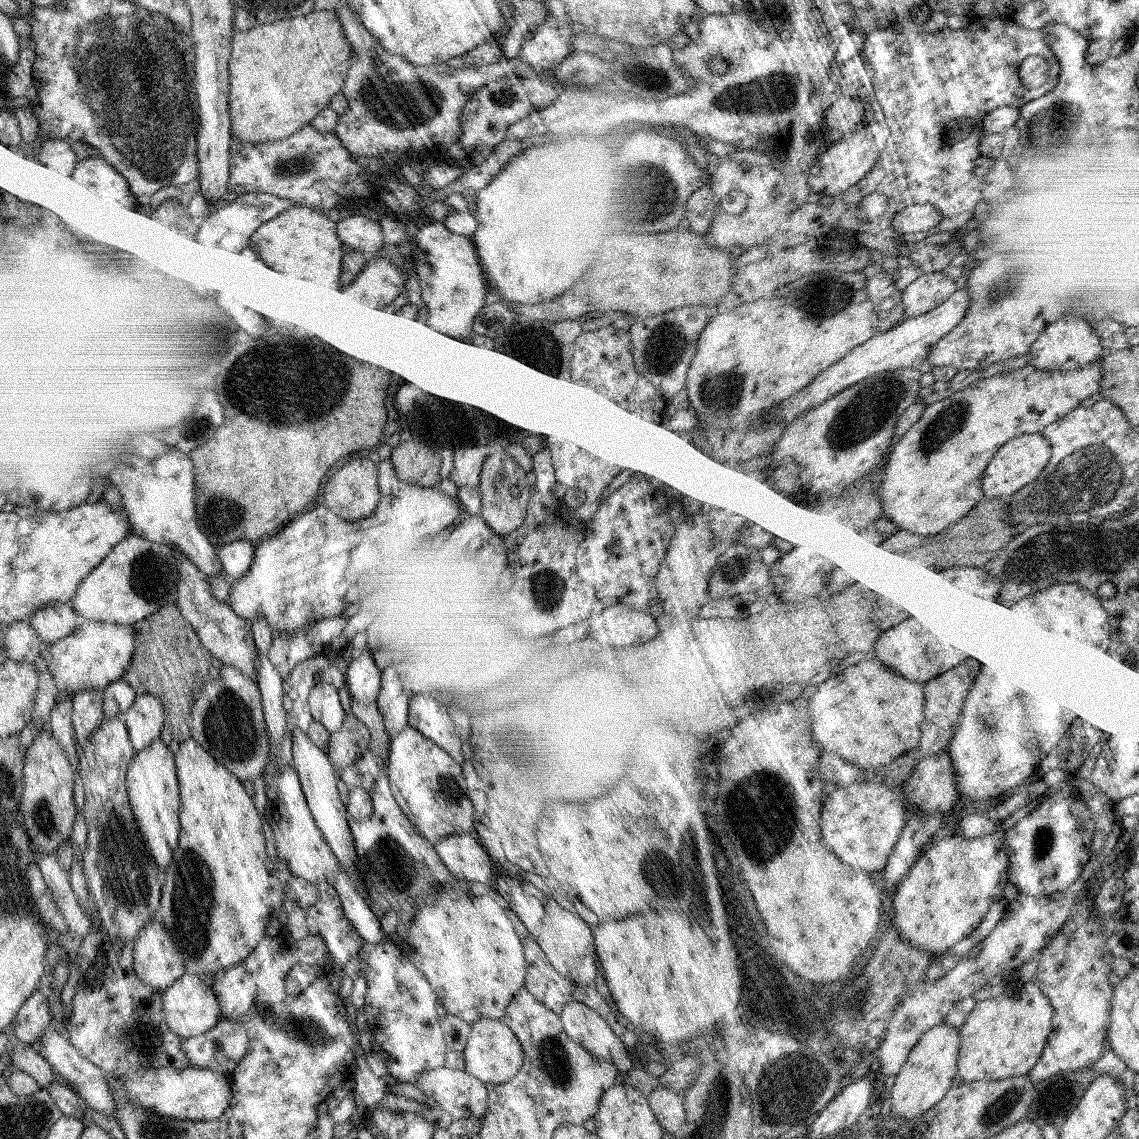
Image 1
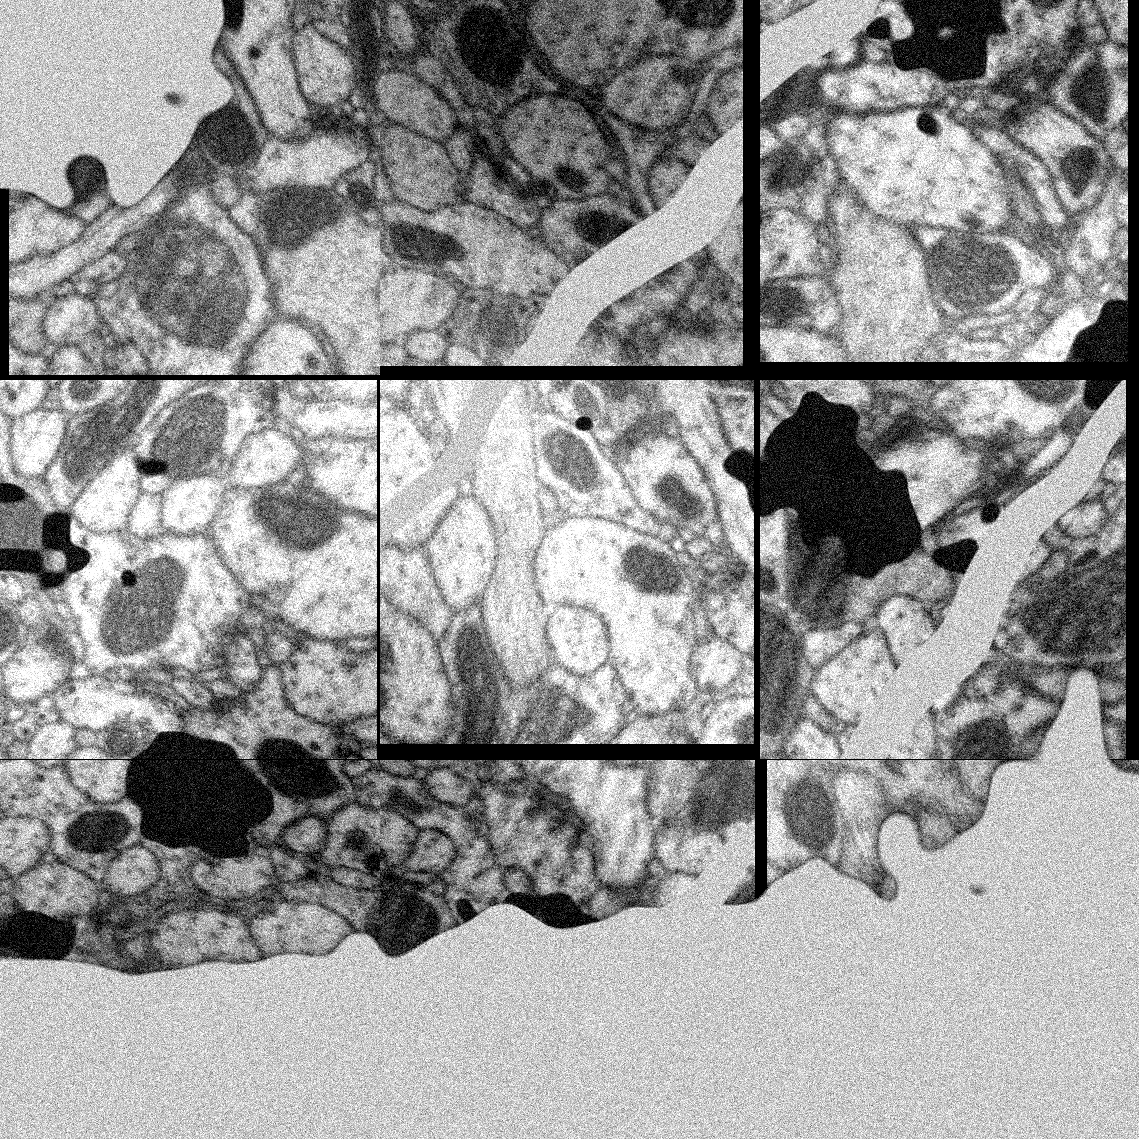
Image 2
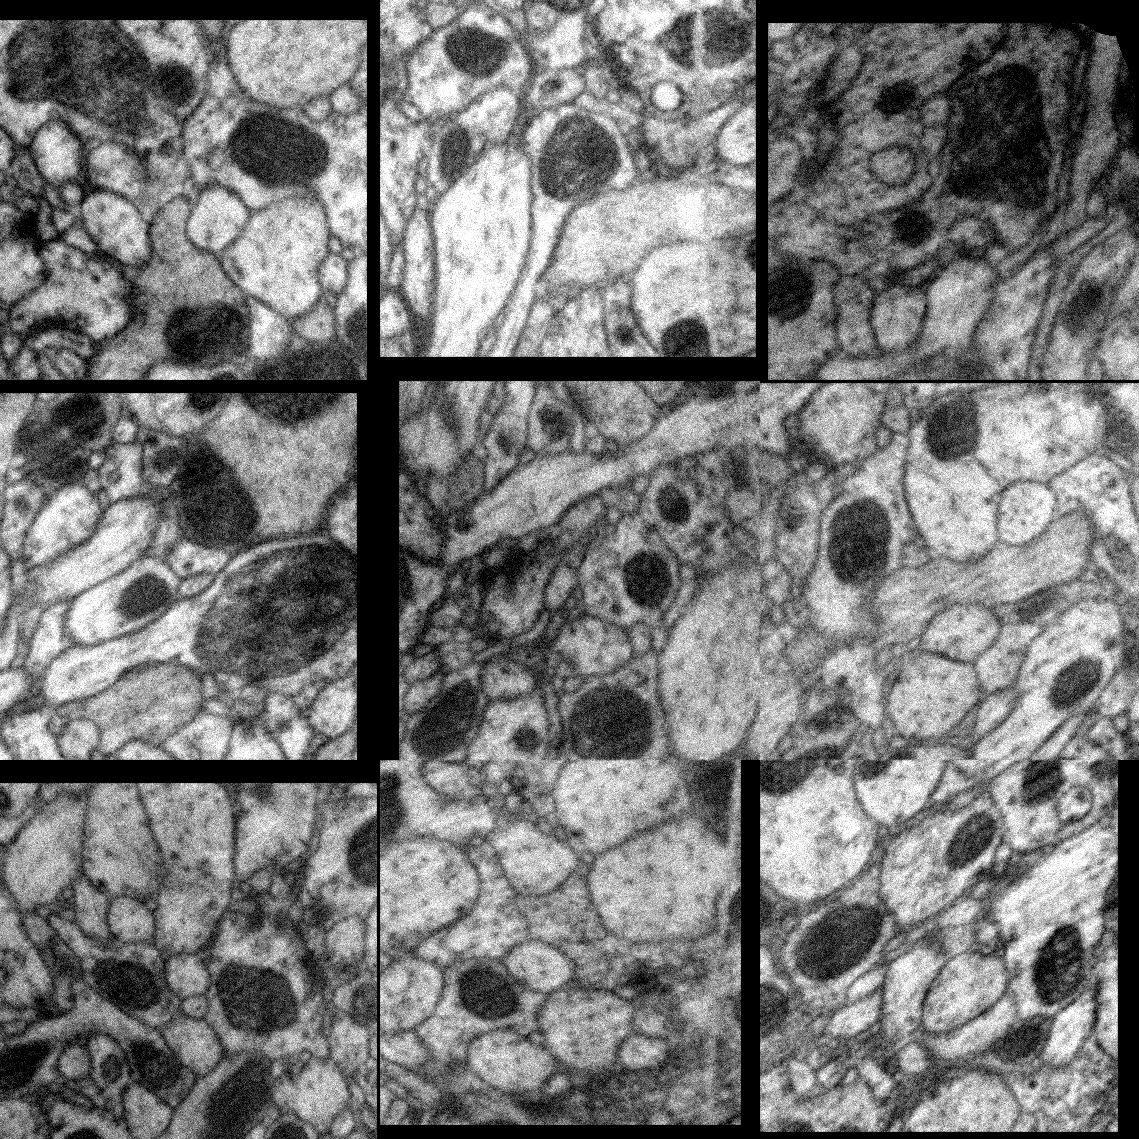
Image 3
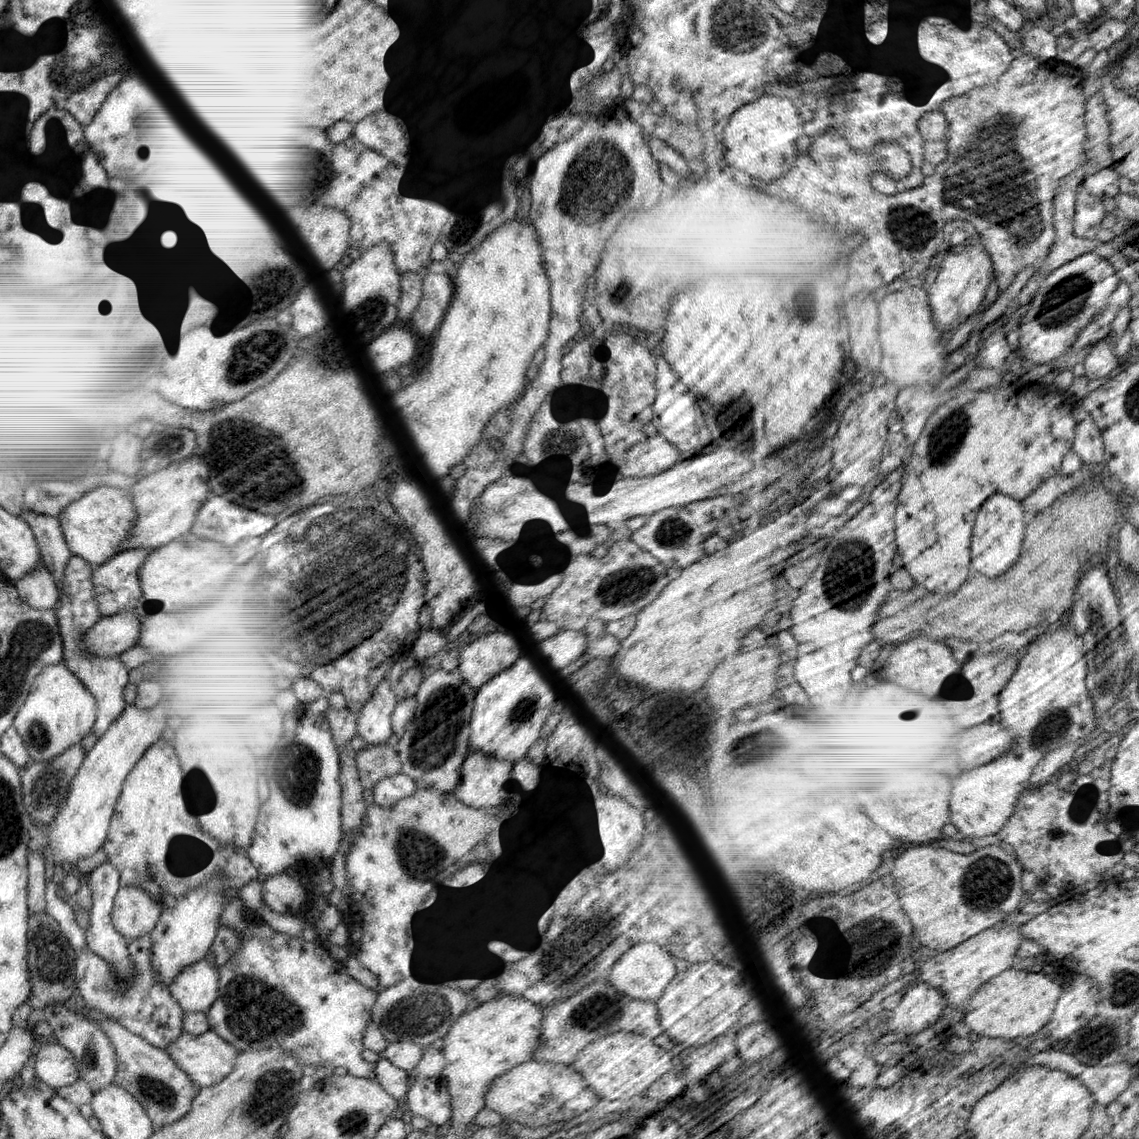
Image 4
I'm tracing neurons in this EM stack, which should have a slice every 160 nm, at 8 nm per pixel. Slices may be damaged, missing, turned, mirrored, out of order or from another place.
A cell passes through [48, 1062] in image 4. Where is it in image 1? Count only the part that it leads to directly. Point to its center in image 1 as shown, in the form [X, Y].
[64, 1133]

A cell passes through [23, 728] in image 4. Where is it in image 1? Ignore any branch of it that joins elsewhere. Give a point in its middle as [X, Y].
[47, 809]

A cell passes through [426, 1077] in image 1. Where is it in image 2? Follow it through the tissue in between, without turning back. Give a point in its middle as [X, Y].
[47, 750]

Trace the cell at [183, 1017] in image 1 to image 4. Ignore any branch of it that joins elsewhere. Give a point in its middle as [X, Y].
[195, 989]

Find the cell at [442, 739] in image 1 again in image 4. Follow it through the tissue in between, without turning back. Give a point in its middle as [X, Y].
[484, 658]

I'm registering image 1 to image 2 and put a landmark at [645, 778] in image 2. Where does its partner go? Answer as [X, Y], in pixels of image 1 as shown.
[408, 496]

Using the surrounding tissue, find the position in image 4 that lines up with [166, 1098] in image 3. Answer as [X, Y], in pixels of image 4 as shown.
[150, 1109]

